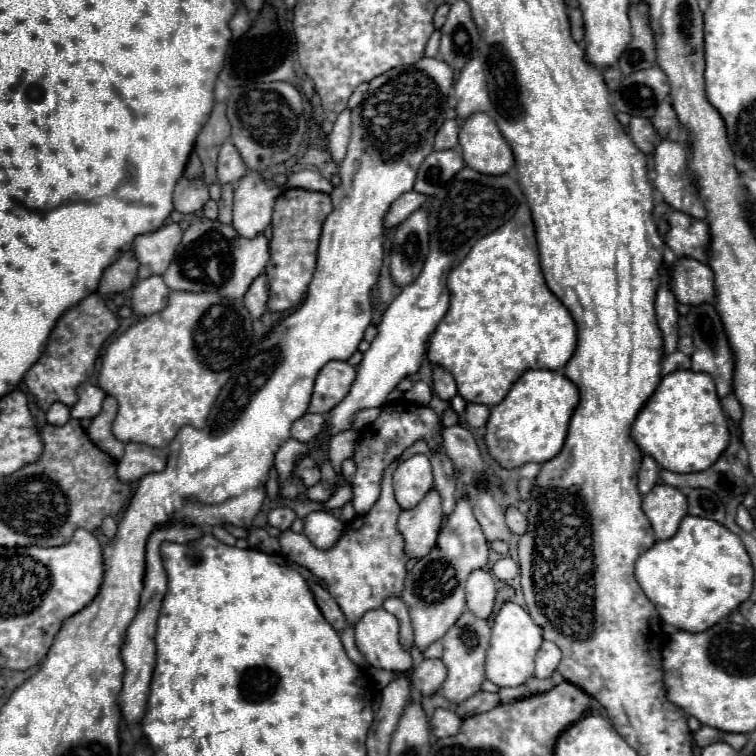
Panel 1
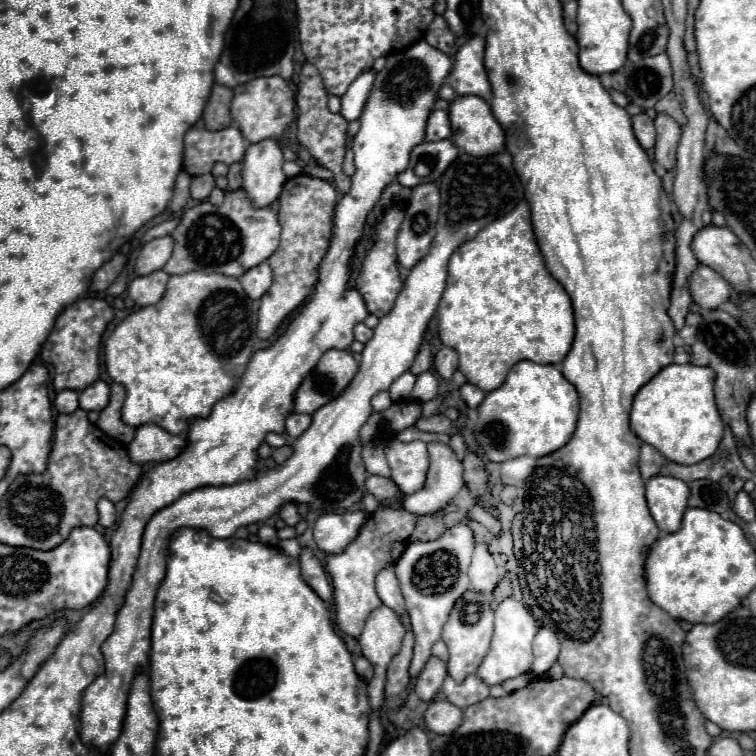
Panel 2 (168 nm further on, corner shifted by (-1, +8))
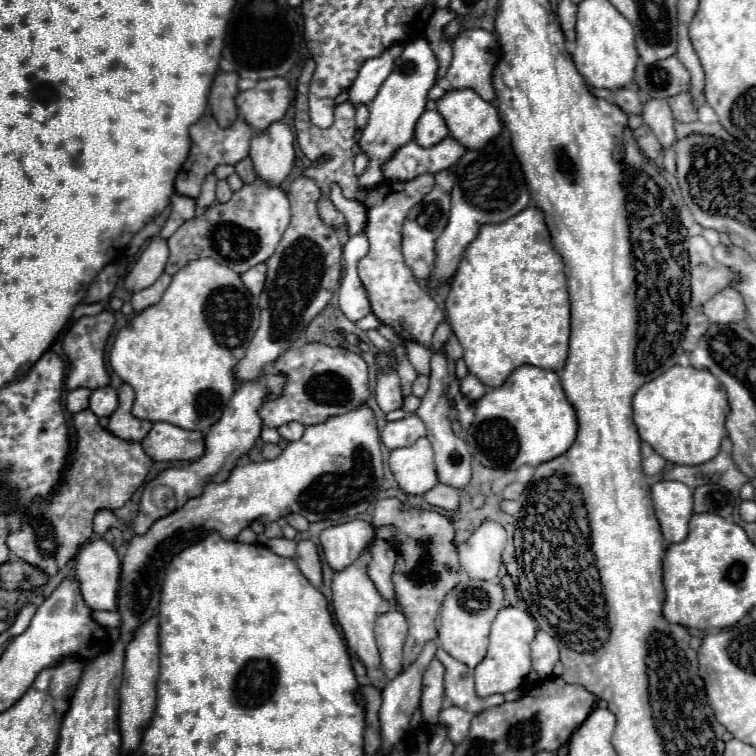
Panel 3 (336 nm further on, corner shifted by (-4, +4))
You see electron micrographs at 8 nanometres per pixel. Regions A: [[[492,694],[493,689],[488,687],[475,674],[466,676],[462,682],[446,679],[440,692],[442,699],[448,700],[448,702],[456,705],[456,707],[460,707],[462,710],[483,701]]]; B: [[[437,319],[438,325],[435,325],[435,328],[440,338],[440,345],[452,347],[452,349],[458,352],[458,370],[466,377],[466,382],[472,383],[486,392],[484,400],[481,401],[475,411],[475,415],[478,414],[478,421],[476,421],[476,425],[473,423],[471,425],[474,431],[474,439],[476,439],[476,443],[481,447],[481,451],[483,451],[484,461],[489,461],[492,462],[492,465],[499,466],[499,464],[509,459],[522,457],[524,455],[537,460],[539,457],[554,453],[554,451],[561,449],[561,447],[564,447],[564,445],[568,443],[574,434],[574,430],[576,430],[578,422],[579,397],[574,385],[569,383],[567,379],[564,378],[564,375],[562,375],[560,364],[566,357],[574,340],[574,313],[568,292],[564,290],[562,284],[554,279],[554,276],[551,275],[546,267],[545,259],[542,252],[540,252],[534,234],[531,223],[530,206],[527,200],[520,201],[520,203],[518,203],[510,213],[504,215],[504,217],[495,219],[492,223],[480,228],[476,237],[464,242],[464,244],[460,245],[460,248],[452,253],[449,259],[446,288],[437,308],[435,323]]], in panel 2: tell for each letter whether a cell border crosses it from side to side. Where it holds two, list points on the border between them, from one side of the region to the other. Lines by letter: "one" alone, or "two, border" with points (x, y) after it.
A: one
B: two, border (559, 366), (528, 359), (520, 360), (499, 386), (486, 392)

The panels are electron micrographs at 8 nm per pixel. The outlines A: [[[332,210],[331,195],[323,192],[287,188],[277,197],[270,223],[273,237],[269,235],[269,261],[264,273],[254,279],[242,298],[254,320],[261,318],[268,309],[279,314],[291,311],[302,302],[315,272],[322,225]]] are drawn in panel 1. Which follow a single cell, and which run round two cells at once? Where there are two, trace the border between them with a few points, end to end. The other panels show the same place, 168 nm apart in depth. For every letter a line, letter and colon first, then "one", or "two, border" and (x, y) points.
A: two, border (264, 271), (267, 278), (269, 294), (267, 306), (269, 308)

